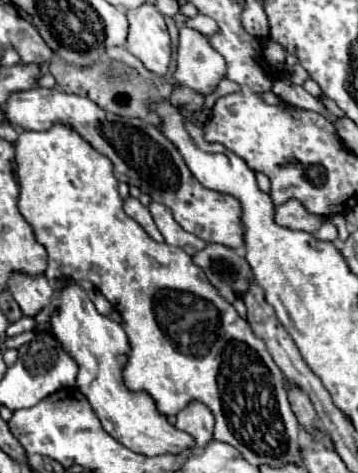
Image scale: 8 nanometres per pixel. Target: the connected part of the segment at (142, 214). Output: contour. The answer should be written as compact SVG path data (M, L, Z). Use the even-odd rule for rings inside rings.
M129 196L129 198L125 200L125 212L127 212L127 216L131 216L133 220L137 220L137 222L141 224L141 228L143 228L155 242L163 242L163 236L161 236L161 232L157 230L151 212L149 212L137 198L131 198L131 196Z

